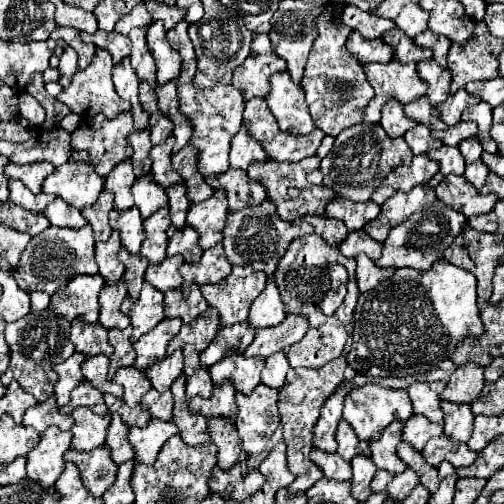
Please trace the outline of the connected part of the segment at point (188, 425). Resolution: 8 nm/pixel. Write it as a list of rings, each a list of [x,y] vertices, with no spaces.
[[[182,372],[182,376],[178,376],[178,380],[174,380],[174,384],[170,386],[172,394],[174,394],[174,422],[180,430],[182,440],[188,446],[196,446],[196,444],[204,444],[210,440],[208,434],[208,420],[204,416],[198,416],[196,412],[190,412],[188,408],[188,400],[186,400],[186,374]]]

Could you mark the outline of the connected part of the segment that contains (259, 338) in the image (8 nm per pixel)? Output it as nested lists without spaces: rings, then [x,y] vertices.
[[[288,314],[282,324],[274,326],[274,328],[266,328],[262,332],[256,332],[254,342],[244,350],[246,356],[260,356],[260,358],[268,358],[278,350],[290,348],[292,344],[296,344],[298,340],[304,338],[308,330],[308,320],[304,316],[298,314]]]

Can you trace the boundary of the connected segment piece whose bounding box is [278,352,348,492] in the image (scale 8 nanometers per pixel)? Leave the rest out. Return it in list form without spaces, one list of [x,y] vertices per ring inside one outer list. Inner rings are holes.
[[[346,352],[338,356],[334,362],[310,370],[310,368],[290,368],[286,376],[286,384],[280,388],[278,396],[278,410],[280,410],[280,420],[284,428],[284,442],[288,446],[288,468],[296,476],[296,480],[290,484],[290,492],[298,490],[308,490],[312,488],[320,478],[322,470],[310,460],[310,450],[312,450],[312,428],[320,416],[320,408],[326,402],[326,398],[344,382],[344,370],[346,370]]]

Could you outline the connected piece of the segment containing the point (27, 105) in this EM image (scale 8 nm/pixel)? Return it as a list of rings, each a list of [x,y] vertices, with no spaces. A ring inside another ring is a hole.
[[[20,94],[20,114],[30,120],[34,126],[42,126],[44,124],[44,118],[46,118],[46,112],[44,108],[38,104],[36,98],[32,98],[30,94]]]

